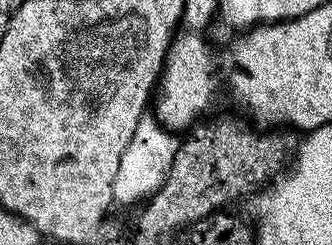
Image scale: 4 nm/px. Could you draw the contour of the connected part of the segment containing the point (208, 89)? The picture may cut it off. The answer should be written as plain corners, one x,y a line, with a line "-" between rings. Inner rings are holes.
192,31
179,35
171,40
162,60
158,86
154,91
155,119
160,126
173,133
183,132
191,128
201,117
207,116
204,114
211,109
212,98
216,95
216,67
212,64
212,55
208,52
203,37
195,35

